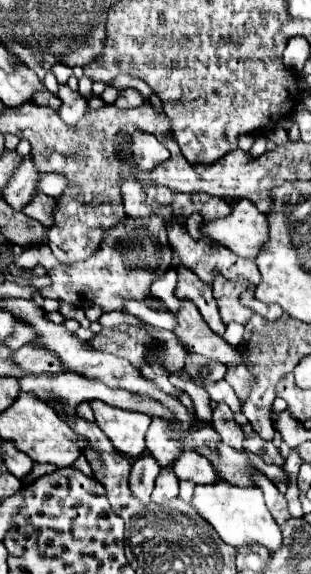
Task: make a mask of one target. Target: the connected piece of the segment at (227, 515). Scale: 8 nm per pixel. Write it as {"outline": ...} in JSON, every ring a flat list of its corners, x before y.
{"outline":[[224,479,214,485,200,485,194,491,192,507,218,531,220,539,232,547,250,547,252,543,264,545,270,551,278,551,282,547,282,531,274,517,270,515,262,489,240,489]]}

